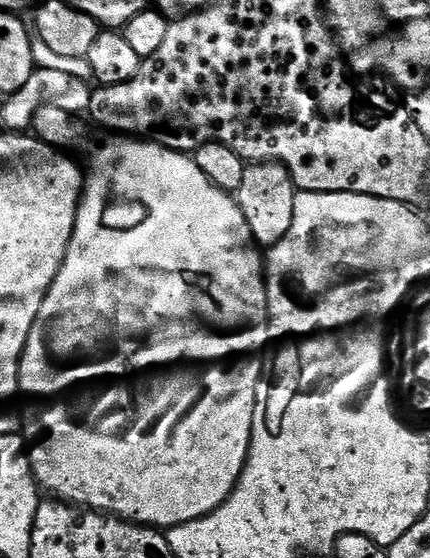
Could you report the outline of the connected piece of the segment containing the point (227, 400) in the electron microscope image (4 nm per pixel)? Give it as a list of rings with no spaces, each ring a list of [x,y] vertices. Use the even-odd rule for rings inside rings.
[[[145,139],[114,140],[118,141],[106,141],[103,145],[96,146],[90,153],[90,166],[86,165],[84,169],[85,177],[82,187],[82,202],[78,204],[78,214],[76,215],[76,221],[78,222],[77,230],[75,230],[72,239],[68,243],[68,251],[64,255],[64,263],[60,267],[60,271],[56,275],[56,279],[52,283],[52,287],[48,291],[48,295],[40,307],[40,315],[36,315],[36,323],[32,323],[32,331],[28,335],[28,343],[22,352],[23,364],[27,372],[29,373],[30,371],[30,379],[34,383],[35,391],[42,397],[50,397],[46,401],[46,409],[36,410],[34,418],[32,418],[27,425],[25,422],[24,437],[28,442],[28,452],[31,467],[34,470],[34,477],[45,492],[46,489],[50,492],[47,494],[49,494],[51,498],[64,501],[68,505],[81,507],[86,511],[97,511],[99,513],[121,517],[123,521],[133,521],[136,525],[145,525],[159,531],[165,531],[168,529],[175,529],[177,525],[192,523],[196,519],[207,517],[212,511],[216,511],[216,507],[220,507],[222,503],[228,499],[228,495],[232,495],[234,484],[237,483],[240,479],[240,475],[244,471],[244,465],[248,459],[248,447],[252,439],[252,419],[256,411],[256,395],[258,394],[260,383],[262,382],[264,354],[267,352],[270,344],[270,308],[268,307],[268,295],[266,294],[264,257],[254,237],[248,231],[248,223],[240,211],[237,200],[235,200],[231,194],[216,188],[208,179],[208,175],[204,175],[204,171],[200,171],[200,167],[196,167],[193,156],[185,153],[178,153],[174,149],[166,149],[162,145],[155,145],[153,141]],[[69,389],[86,389],[82,393],[82,397],[86,401],[90,401],[94,397],[94,393],[90,389],[98,389],[98,398],[95,399],[94,410],[90,413],[90,417],[94,421],[81,421],[81,419],[74,414],[73,407],[62,398]]]

